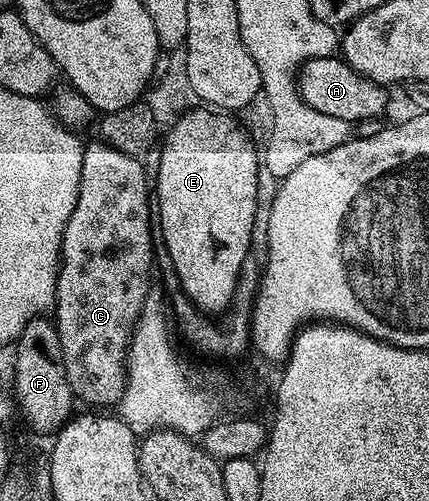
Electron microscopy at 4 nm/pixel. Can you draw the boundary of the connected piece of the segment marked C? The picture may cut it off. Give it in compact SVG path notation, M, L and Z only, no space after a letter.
M99 138L94 140L84 147L77 206L73 206L73 214L69 214L69 222L63 231L53 319L61 342L65 378L69 378L69 386L76 401L112 407L119 402L127 385L127 350L131 346L131 333L152 291L153 204L147 201L149 172L147 176L143 169L144 161L120 152Z

